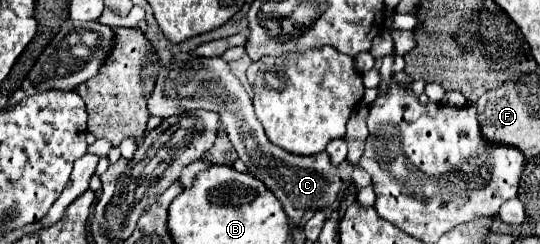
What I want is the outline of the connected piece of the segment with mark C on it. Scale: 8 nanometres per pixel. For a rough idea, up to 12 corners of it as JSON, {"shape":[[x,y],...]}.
{"shape":[[175,54],[149,112],[219,114],[239,158],[295,224],[369,174],[271,144],[223,58]]}

